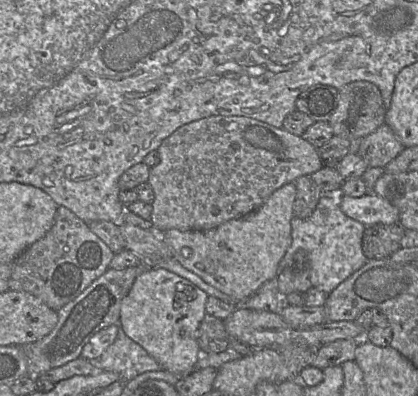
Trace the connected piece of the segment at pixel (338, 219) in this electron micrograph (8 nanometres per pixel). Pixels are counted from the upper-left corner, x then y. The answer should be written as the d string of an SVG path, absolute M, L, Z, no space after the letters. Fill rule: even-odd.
M323 193L310 217L301 219L293 215L291 219L292 242L280 261L278 274L291 264L295 252L302 249L306 251L310 261L312 287L330 294L368 261L362 250L365 229L365 225L348 217L341 210L338 194Z

